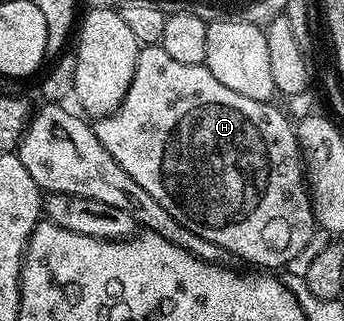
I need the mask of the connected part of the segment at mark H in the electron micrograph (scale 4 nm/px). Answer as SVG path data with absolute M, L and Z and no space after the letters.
M161 44L142 45L138 51L138 62L136 71L132 75L132 81L124 99L118 104L118 108L112 113L107 113L105 117L97 118L92 125L93 131L104 143L108 155L120 163L123 171L133 179L168 215L175 221L180 222L188 231L196 235L204 235L204 239L212 239L220 247L226 249L227 254L243 257L246 261L251 261L251 266L261 267L266 271L278 271L289 266L293 257L298 257L310 245L310 240L316 234L316 222L314 220L314 206L310 204L310 194L308 186L304 180L304 166L302 164L302 151L298 148L298 135L295 126L290 125L290 121L274 106L270 101L257 101L248 99L248 95L240 95L232 91L232 87L224 87L212 71L208 71L205 64L193 65L192 63L176 63L164 51Z

